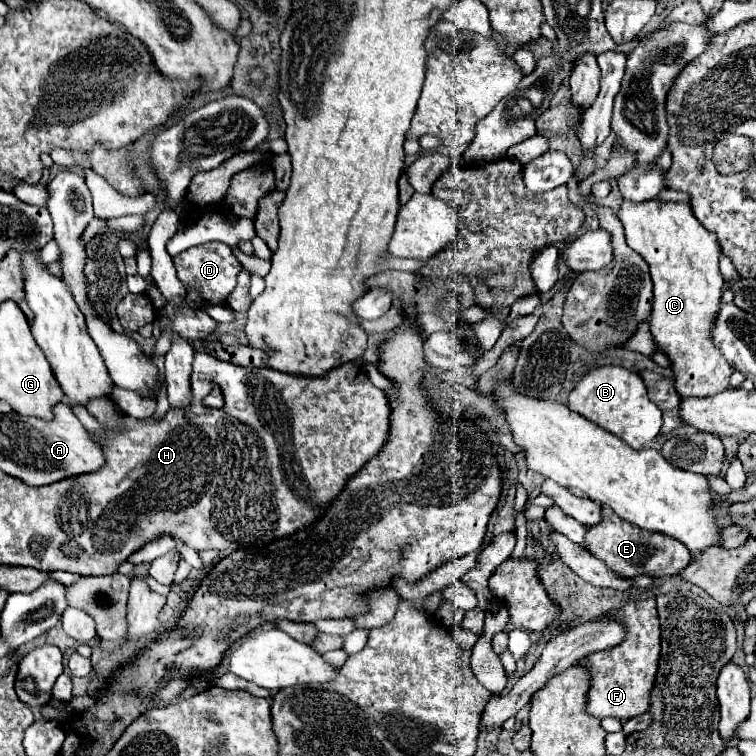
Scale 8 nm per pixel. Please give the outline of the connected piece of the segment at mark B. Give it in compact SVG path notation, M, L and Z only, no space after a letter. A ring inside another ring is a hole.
M606 365L586 373L568 395L568 407L578 415L588 417L598 427L620 437L632 449L642 449L660 433L662 427L662 413L648 399L642 377L620 365Z

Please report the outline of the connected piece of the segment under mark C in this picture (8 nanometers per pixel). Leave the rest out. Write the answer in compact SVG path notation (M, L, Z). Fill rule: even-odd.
M658 199L646 203L624 201L618 217L624 225L628 247L642 255L650 267L654 283L650 333L656 347L670 359L676 393L680 397L710 397L726 391L734 371L710 339L724 287L718 269L720 245L716 235L696 221L688 203L660 203Z

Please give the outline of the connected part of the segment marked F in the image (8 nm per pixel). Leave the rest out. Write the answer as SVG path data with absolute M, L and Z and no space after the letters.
M654 597L646 601L632 601L626 603L626 607L620 607L610 617L624 619L626 627L626 639L610 649L592 653L580 663L590 671L592 687L588 691L588 713L604 719L604 717L616 717L620 721L628 721L632 717L638 717L648 711L650 707L650 691L654 687L656 671L658 671L658 659L660 659L660 623L656 613L656 601Z

